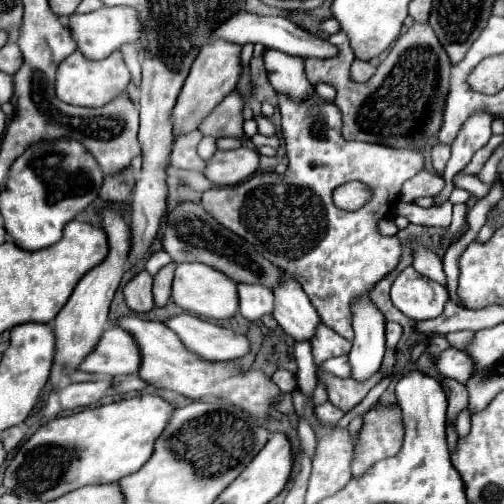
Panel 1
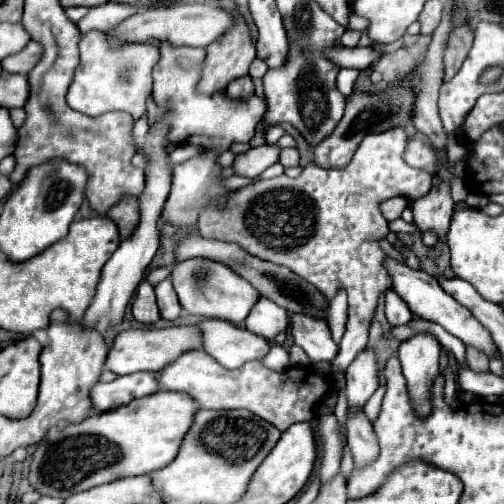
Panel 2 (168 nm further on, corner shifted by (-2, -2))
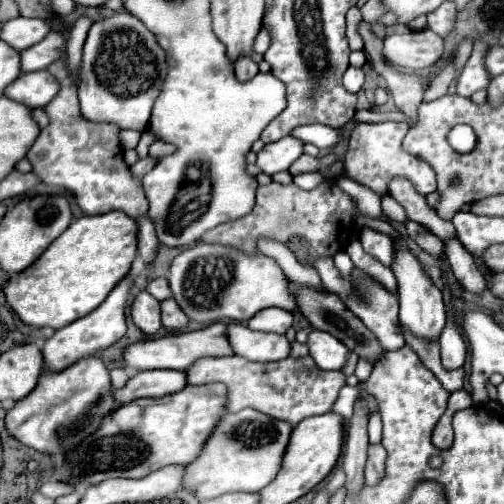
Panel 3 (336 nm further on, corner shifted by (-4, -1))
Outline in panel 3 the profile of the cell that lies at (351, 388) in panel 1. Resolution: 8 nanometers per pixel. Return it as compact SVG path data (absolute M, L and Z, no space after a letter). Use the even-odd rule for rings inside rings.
M371 445L369 447L367 467L365 467L367 485L377 485L383 479L383 475L385 475L385 459L387 459L387 451L383 449L383 445Z

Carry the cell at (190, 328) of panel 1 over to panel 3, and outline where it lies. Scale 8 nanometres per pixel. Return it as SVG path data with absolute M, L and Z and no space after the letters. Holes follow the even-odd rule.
M243 323L227 325L227 337L235 355L241 355L249 361L281 361L291 353L291 343L285 335L251 331Z

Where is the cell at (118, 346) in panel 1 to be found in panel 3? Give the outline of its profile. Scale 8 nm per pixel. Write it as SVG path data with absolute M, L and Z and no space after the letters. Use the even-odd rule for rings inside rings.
M211 323L199 331L189 333L167 333L163 337L151 337L137 341L125 349L125 361L131 369L143 371L143 369L189 369L197 359L201 357L225 357L233 355L233 349L229 349L229 341L225 337L225 323Z

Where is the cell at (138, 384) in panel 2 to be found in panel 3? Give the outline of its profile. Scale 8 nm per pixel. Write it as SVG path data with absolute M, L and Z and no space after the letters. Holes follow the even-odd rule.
M139 371L133 375L123 389L113 389L115 399L121 403L139 399L139 397L161 397L169 393L177 393L187 385L185 371Z

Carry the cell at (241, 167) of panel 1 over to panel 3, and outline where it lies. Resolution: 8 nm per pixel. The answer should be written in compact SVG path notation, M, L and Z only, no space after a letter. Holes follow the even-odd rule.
M283 137L275 143L269 143L259 151L257 155L257 165L263 173L275 175L279 171L287 171L297 157L303 155L303 141L297 137Z

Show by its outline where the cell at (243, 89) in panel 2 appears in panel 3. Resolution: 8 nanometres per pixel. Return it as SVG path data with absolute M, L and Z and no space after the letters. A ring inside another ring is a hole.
M239 57L235 61L235 75L239 81L249 81L249 77L255 77L257 73L259 73L259 67L251 57Z

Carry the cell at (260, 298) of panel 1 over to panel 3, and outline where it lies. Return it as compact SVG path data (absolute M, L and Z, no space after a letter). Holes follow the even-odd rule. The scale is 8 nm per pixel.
M269 307L259 311L253 319L249 319L249 329L257 331L273 331L273 333L285 333L293 323L293 315L285 309Z

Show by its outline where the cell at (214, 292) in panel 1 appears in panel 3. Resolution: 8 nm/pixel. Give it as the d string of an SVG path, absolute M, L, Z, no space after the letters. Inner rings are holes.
M197 245L177 255L169 269L173 299L183 313L199 323L215 321L249 321L257 311L281 307L295 311L295 297L289 291L289 279L281 267L263 253L241 253L227 245Z

